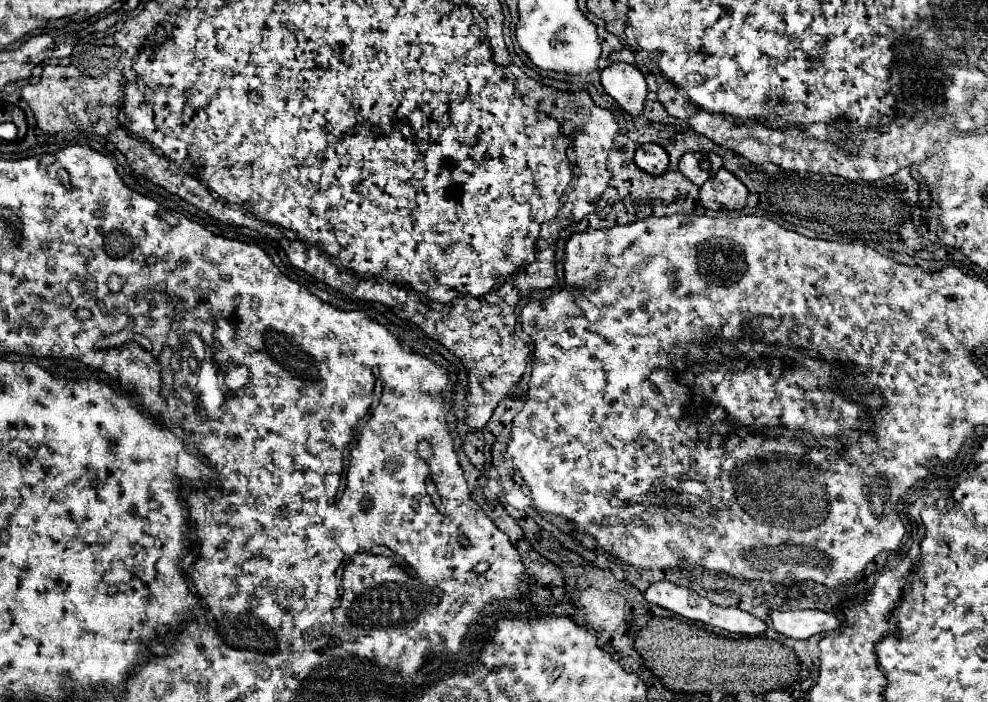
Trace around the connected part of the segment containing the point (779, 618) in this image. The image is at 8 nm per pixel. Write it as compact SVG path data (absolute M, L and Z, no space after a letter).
M772 611L772 625L778 633L792 639L808 639L812 635L832 631L840 627L840 621L832 613L824 611Z

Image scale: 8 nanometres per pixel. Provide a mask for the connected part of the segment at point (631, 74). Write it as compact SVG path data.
M614 63L600 71L604 91L618 101L618 105L628 111L630 115L640 115L644 97L646 97L646 83L644 75L628 63Z

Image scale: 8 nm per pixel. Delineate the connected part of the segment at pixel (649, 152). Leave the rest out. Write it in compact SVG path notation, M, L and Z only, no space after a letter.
M644 143L636 149L636 157L634 157L636 165L652 175L662 175L664 171L668 171L670 165L670 157L668 153L656 145L656 143Z

